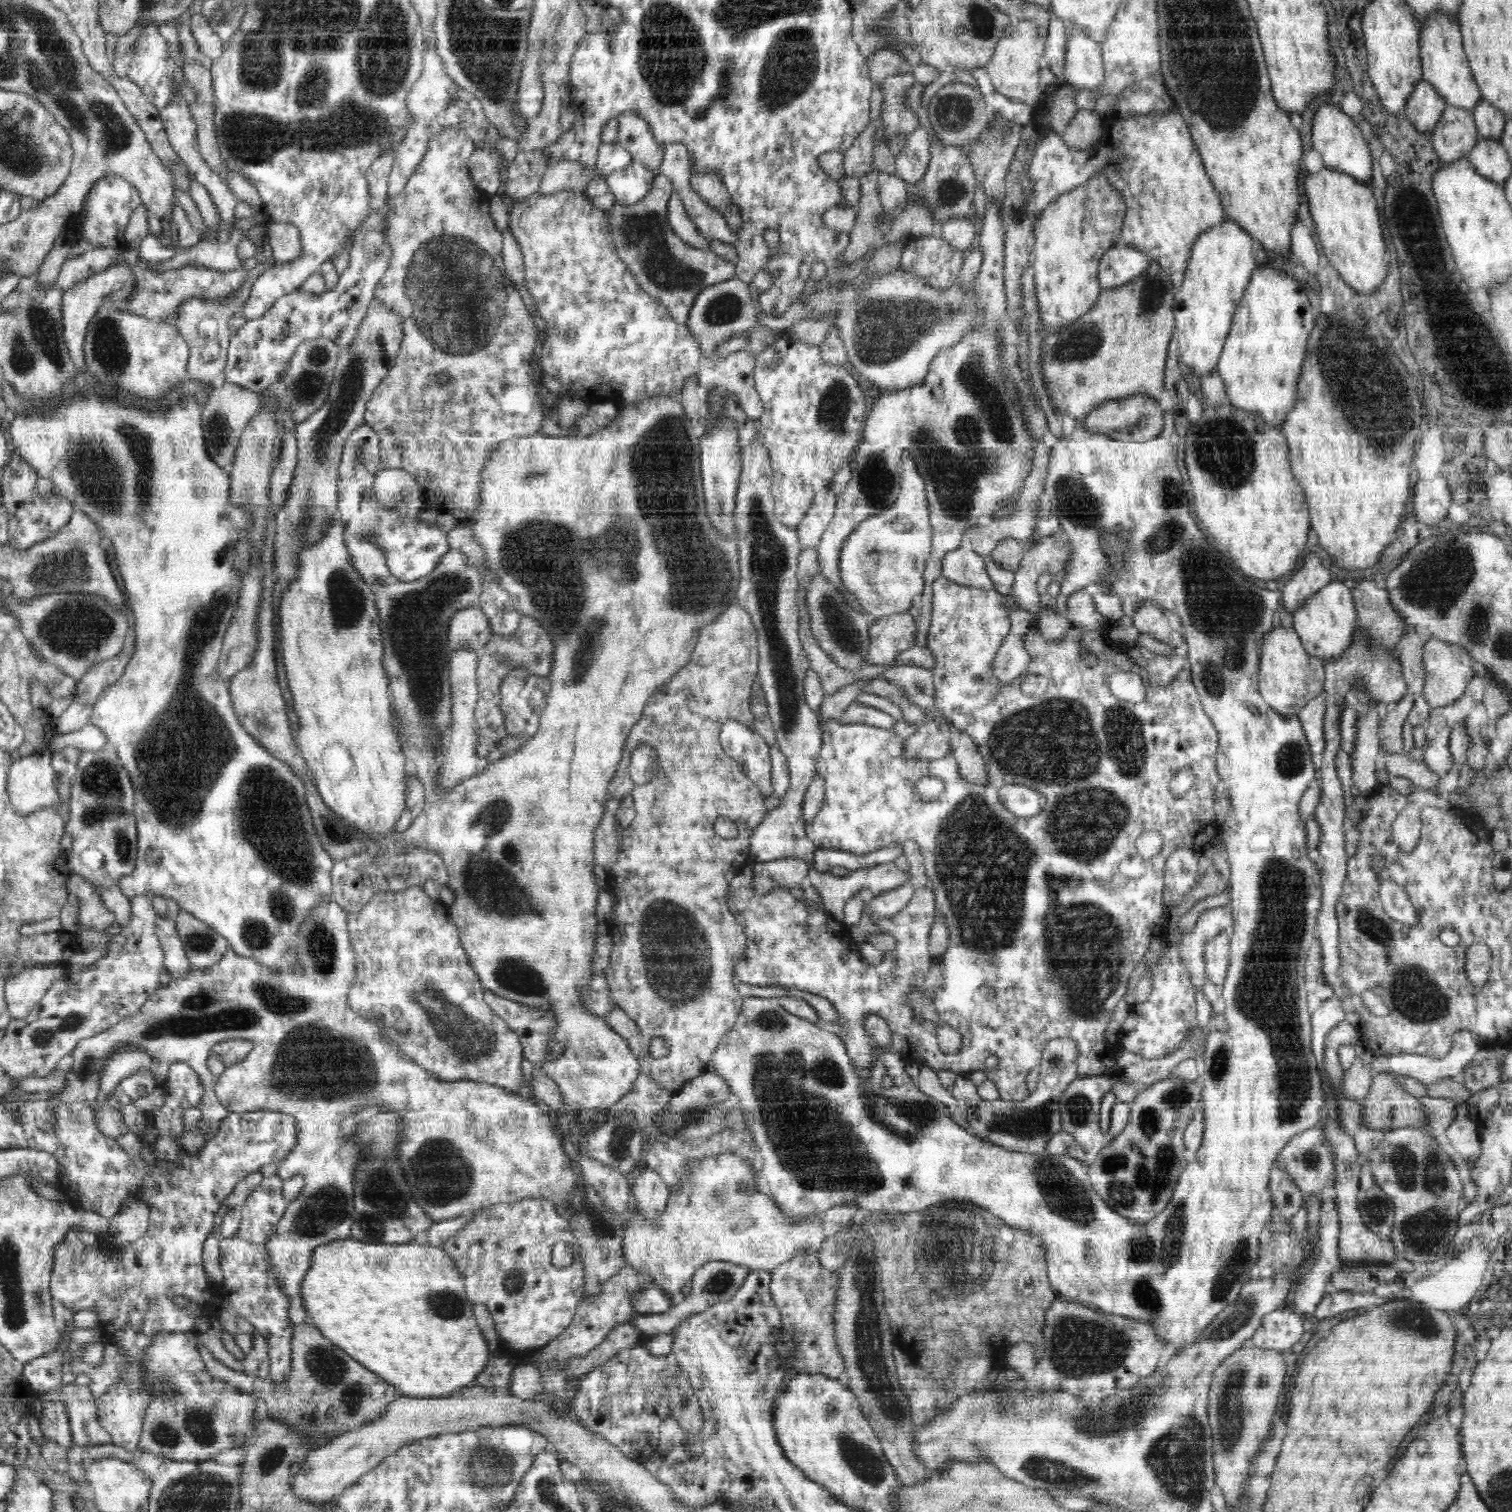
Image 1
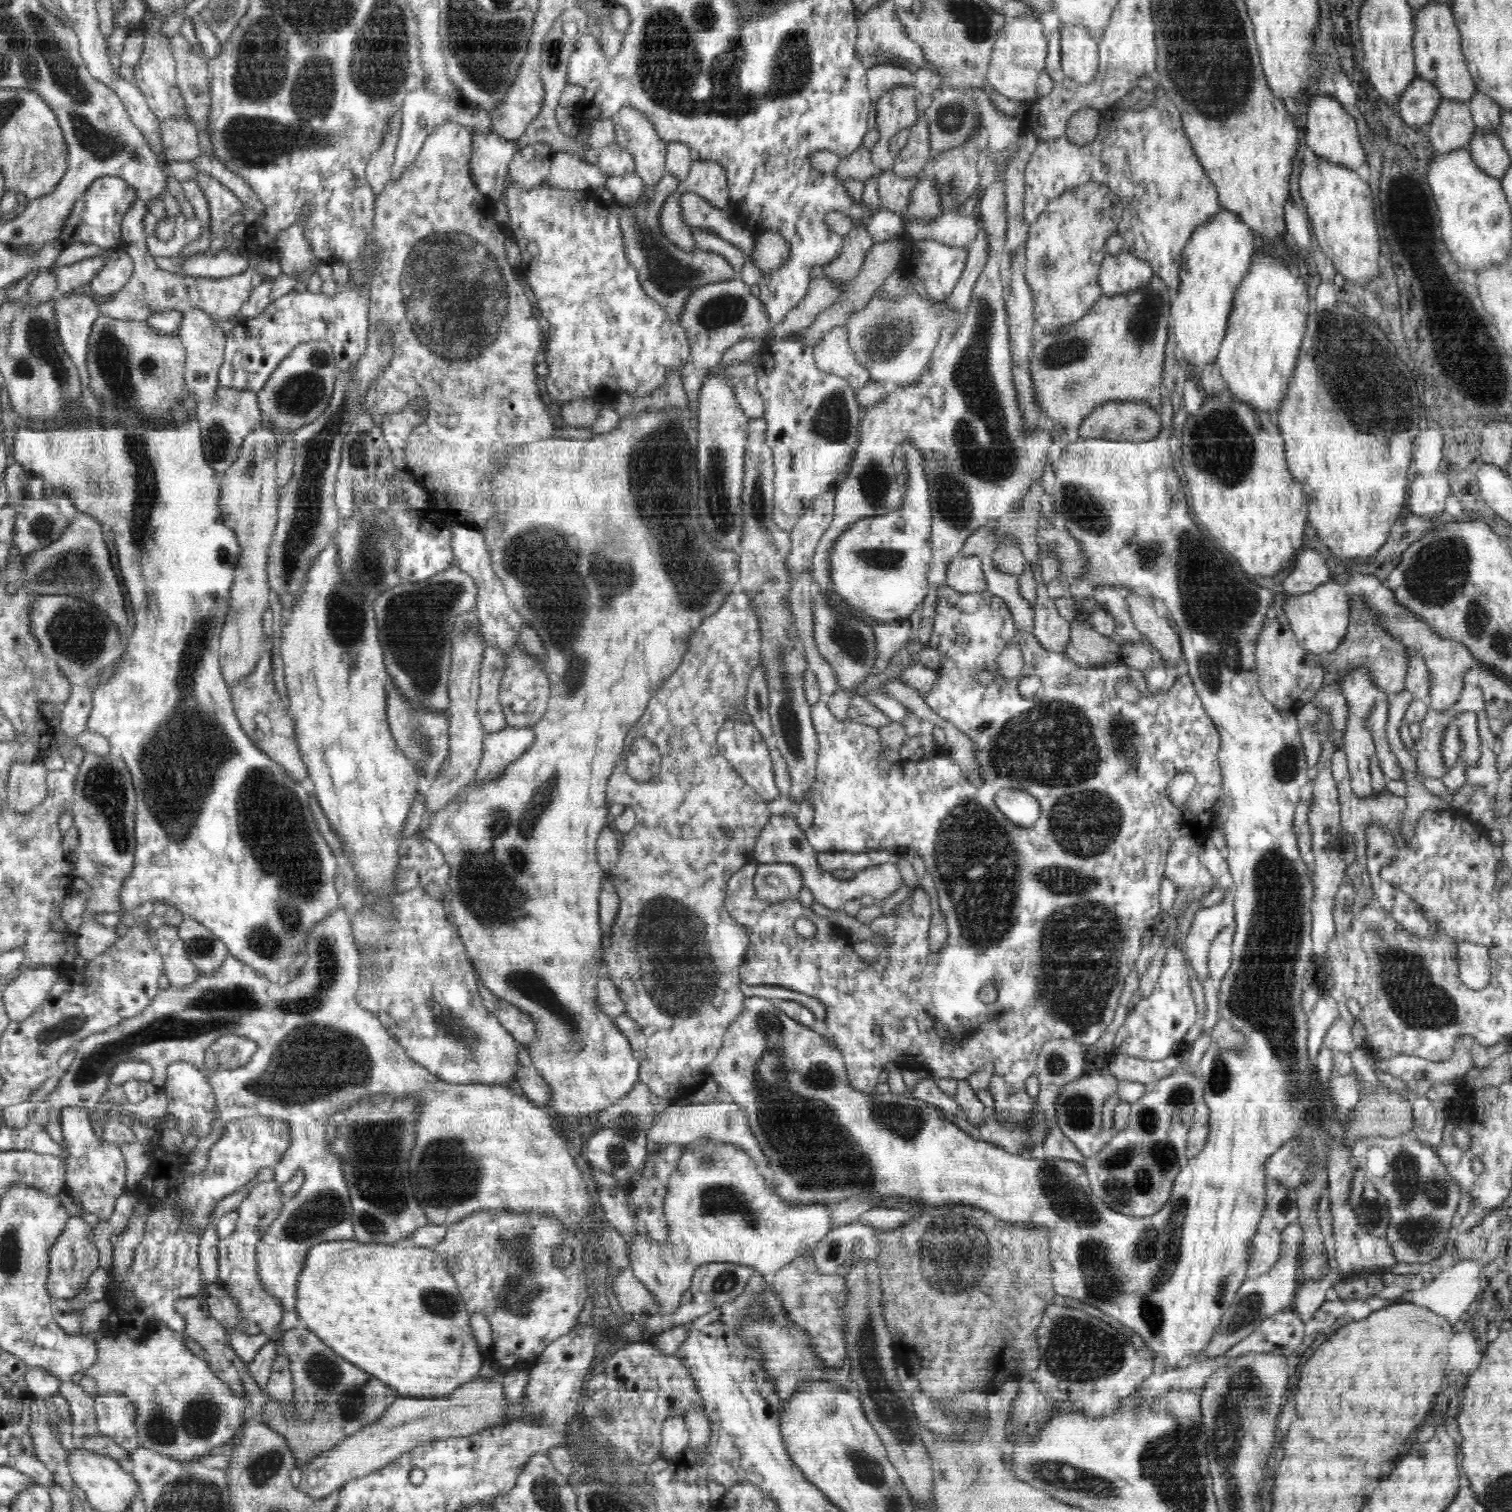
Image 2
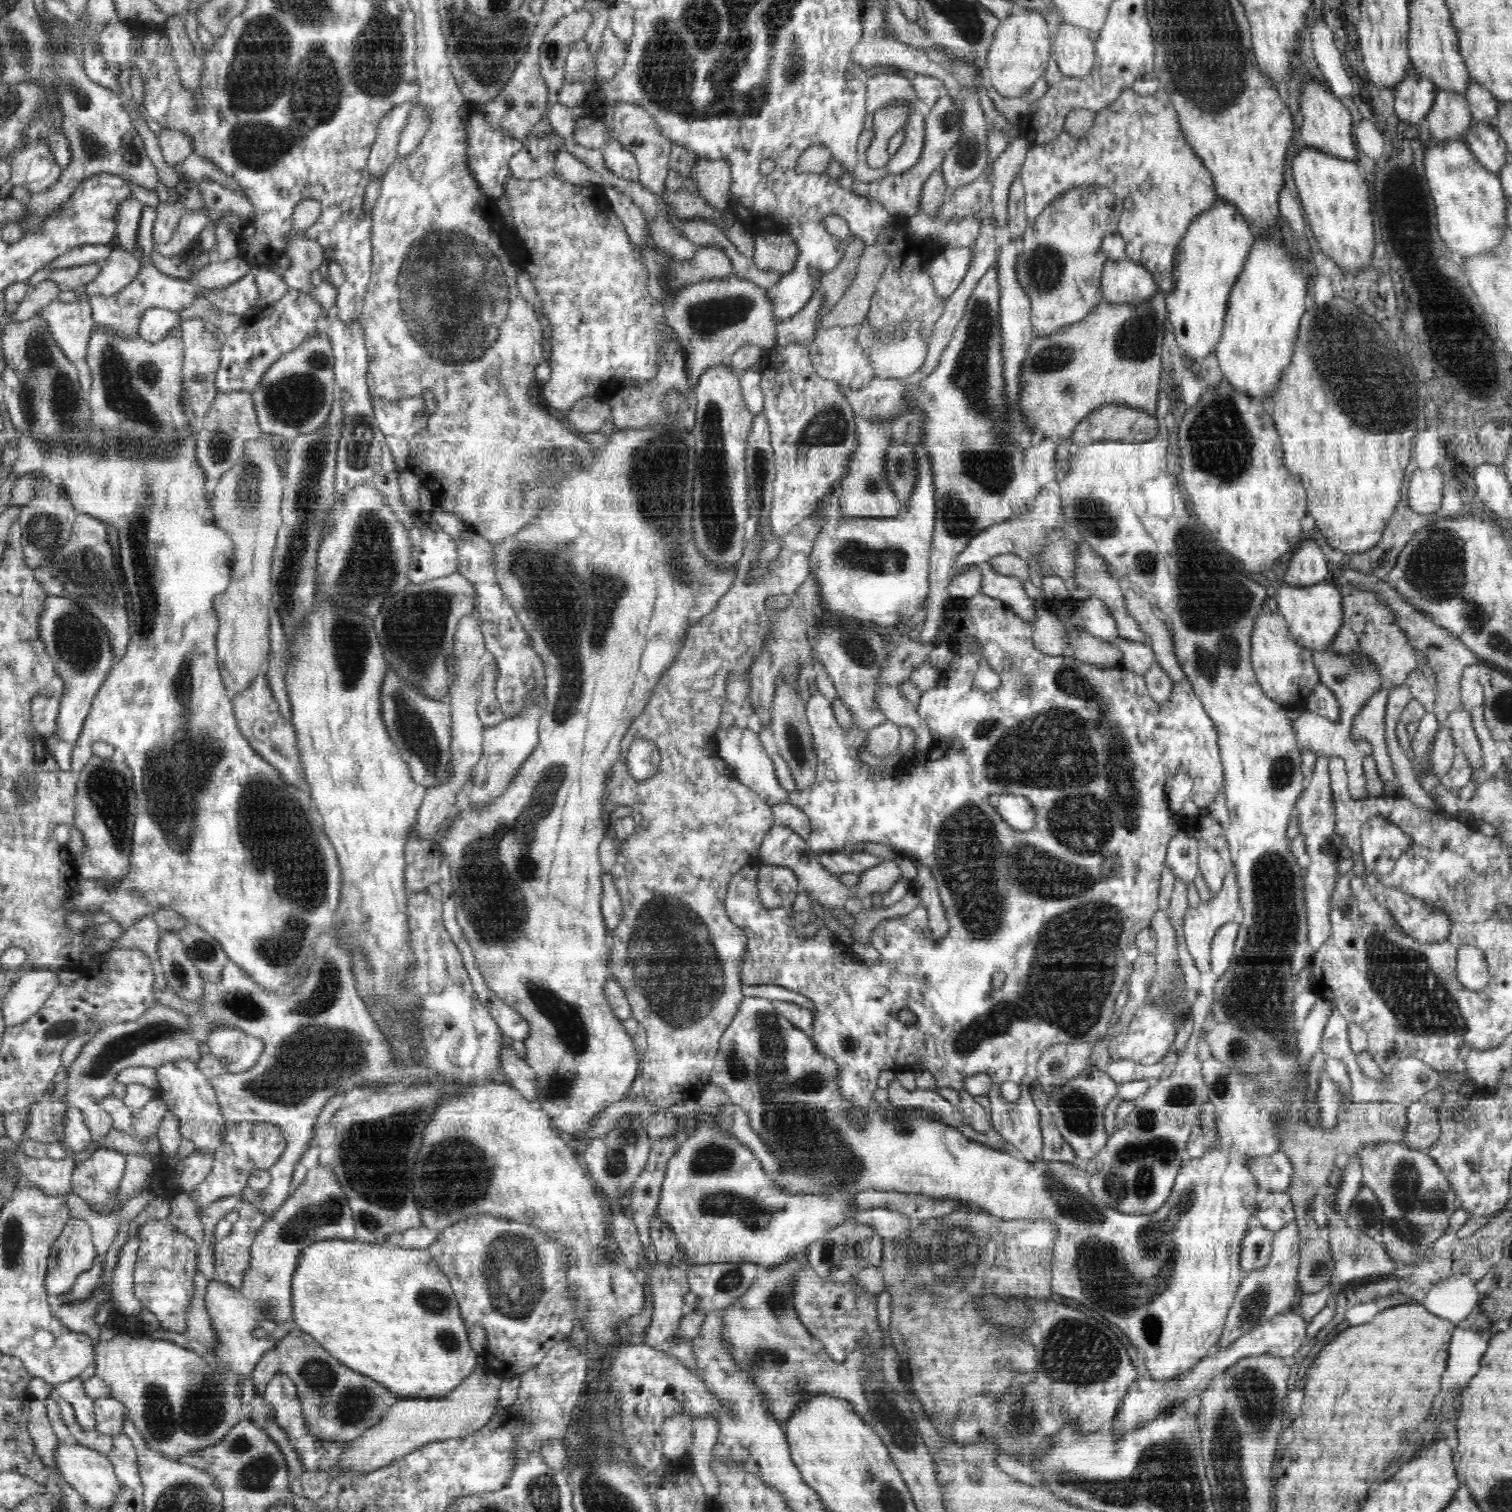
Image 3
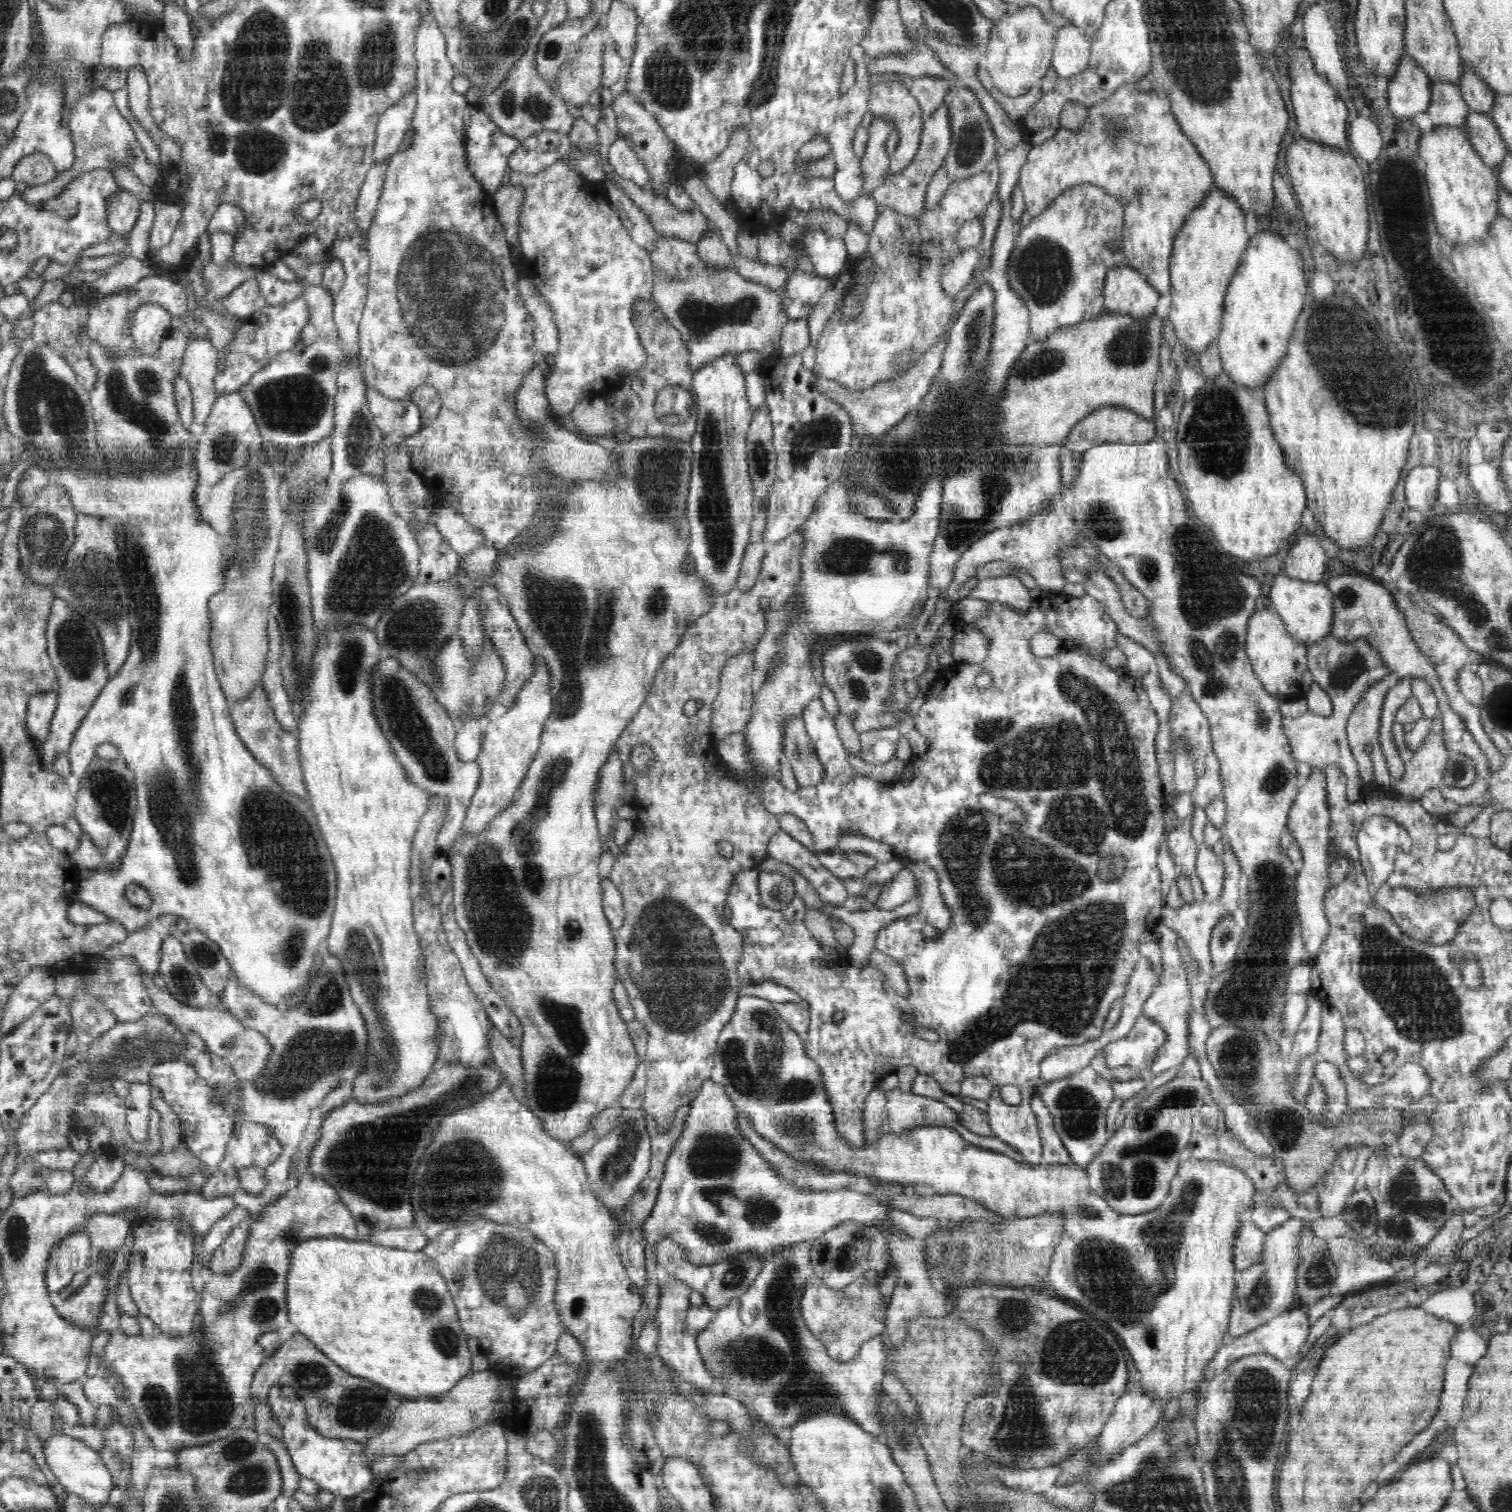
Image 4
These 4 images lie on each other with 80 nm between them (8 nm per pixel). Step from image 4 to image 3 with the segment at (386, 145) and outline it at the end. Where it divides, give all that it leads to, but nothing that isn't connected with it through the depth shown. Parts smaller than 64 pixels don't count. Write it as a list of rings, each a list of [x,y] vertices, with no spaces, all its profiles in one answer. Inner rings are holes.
[[[406,101],[387,112],[377,126],[377,135],[368,157],[370,178],[382,180],[398,155],[399,138],[414,103]]]

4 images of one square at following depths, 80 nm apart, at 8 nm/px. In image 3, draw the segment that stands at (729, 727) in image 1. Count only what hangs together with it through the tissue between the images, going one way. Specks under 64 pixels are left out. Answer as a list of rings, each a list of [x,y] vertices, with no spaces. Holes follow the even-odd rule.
[[[978,592],[970,598],[951,597],[945,603],[944,618],[940,624],[940,630],[933,643],[940,638],[945,638],[947,642],[941,643],[951,650],[952,658],[949,666],[940,671],[940,678],[934,688],[924,691],[917,706],[918,715],[925,720],[930,732],[936,732],[944,741],[937,741],[937,744],[946,742],[949,749],[941,752],[930,752],[919,759],[908,759],[902,762],[894,773],[887,776],[881,774],[878,767],[870,767],[862,763],[858,756],[859,750],[865,750],[867,730],[858,728],[855,724],[843,728],[835,719],[831,702],[825,696],[814,693],[807,698],[806,718],[813,734],[813,745],[818,757],[817,777],[811,787],[804,790],[789,793],[782,788],[777,781],[773,761],[767,754],[760,736],[757,732],[748,728],[726,728],[717,731],[717,754],[734,770],[736,777],[742,784],[757,792],[771,807],[776,804],[791,804],[796,806],[799,812],[804,813],[811,825],[809,836],[809,846],[815,853],[826,853],[843,850],[846,845],[859,845],[860,843],[872,842],[885,844],[892,847],[899,855],[907,856],[913,860],[922,861],[931,870],[932,876],[937,882],[939,896],[942,905],[946,910],[949,923],[949,931],[940,942],[934,942],[924,935],[924,930],[928,928],[928,914],[922,904],[918,904],[915,910],[905,914],[905,916],[889,919],[881,923],[873,932],[872,945],[880,954],[880,960],[874,963],[862,962],[852,948],[846,947],[843,943],[832,939],[830,931],[826,929],[824,922],[816,917],[812,912],[796,913],[791,905],[789,908],[768,909],[763,907],[759,892],[756,887],[758,865],[747,865],[741,868],[730,879],[727,896],[725,900],[725,910],[730,921],[737,928],[744,931],[748,938],[748,946],[743,954],[743,961],[740,967],[740,979],[742,985],[780,985],[794,992],[800,993],[805,998],[812,1000],[815,1006],[815,1017],[812,1023],[811,1039],[816,1045],[816,1051],[822,1053],[825,1058],[833,1060],[837,1064],[837,1077],[841,1099],[851,1104],[855,1110],[855,1126],[864,1124],[866,1116],[866,1106],[873,1101],[873,1094],[878,1089],[878,1078],[882,1070],[896,1070],[909,1066],[916,1072],[930,1071],[934,1077],[938,1088],[949,1086],[952,1090],[959,1091],[963,1088],[963,1082],[968,1076],[985,1072],[994,1084],[1002,1084],[1012,1080],[1018,1084],[1020,1089],[1019,1099],[1015,1102],[1006,1101],[1001,1093],[1000,1086],[992,1086],[989,1099],[989,1116],[992,1132],[1001,1135],[1007,1143],[1013,1144],[1022,1152],[1022,1156],[1030,1162],[1041,1160],[1043,1148],[1043,1136],[1039,1126],[1039,1110],[1036,1108],[1032,1095],[1030,1095],[1031,1084],[1037,1081],[1037,1062],[1043,1053],[1056,1044],[1073,1044],[1094,1042],[1104,1038],[1110,1028],[1109,1022],[1114,1012],[1115,1002],[1118,994],[1122,992],[1128,984],[1129,977],[1133,972],[1133,964],[1137,961],[1139,948],[1136,940],[1140,932],[1150,930],[1154,916],[1159,912],[1159,890],[1161,884],[1161,872],[1167,855],[1169,840],[1180,831],[1188,831],[1190,834],[1200,830],[1200,816],[1206,814],[1206,808],[1214,802],[1214,799],[1222,792],[1223,770],[1219,757],[1217,745],[1218,735],[1213,720],[1208,716],[1203,708],[1201,700],[1196,696],[1193,686],[1187,677],[1173,686],[1170,698],[1165,706],[1160,706],[1148,695],[1145,678],[1142,674],[1136,674],[1131,670],[1119,667],[1101,667],[1082,662],[1076,658],[1066,655],[1048,656],[1034,648],[1032,635],[1036,626],[1036,618],[1026,621],[1010,610],[1007,603],[996,598],[990,598]],[[964,637],[976,639],[976,648],[970,652],[962,654],[960,644]],[[984,659],[988,666],[998,674],[1001,683],[998,688],[991,691],[980,690],[974,686],[974,674],[978,668],[978,661]],[[902,766],[909,768],[907,776],[900,782],[898,774]],[[1178,771],[1186,771],[1193,778],[1193,789],[1190,800],[1193,801],[1195,810],[1202,813],[1193,816],[1181,816],[1174,813],[1169,807],[1167,796],[1165,795],[1166,781]],[[992,794],[1002,794],[999,796],[997,806],[998,812],[988,804],[988,797]],[[798,924],[818,925],[819,930],[814,936],[798,936],[796,926]],[[908,1008],[916,1015],[913,1025],[906,1025],[898,1019],[898,1012]]]

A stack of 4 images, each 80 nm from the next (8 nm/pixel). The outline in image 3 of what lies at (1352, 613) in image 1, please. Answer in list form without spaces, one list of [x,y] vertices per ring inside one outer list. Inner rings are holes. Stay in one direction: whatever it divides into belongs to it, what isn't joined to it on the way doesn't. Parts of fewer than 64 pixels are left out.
[[[1327,581],[1307,587],[1292,586],[1284,582],[1278,588],[1274,600],[1278,604],[1280,614],[1288,623],[1288,630],[1292,638],[1299,645],[1303,645],[1304,648],[1311,651],[1319,651],[1330,646],[1340,628],[1342,618],[1342,597],[1340,597],[1340,591],[1336,589],[1334,582]]]

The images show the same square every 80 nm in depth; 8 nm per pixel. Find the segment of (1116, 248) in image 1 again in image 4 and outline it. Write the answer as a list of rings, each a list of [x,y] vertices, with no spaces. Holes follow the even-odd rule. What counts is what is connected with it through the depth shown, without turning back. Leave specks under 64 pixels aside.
[[[1129,265],[1112,268],[1104,278],[1103,308],[1110,313],[1146,320],[1156,311],[1160,295],[1144,276]]]

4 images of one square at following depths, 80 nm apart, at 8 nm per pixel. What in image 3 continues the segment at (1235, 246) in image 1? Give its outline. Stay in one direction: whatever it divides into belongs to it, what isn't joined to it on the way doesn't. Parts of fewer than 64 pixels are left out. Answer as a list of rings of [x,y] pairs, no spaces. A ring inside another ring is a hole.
[[[1220,198],[1189,224],[1176,249],[1175,287],[1166,294],[1167,316],[1184,357],[1200,362],[1217,347],[1221,337],[1228,297],[1242,272],[1244,261],[1257,235],[1250,233],[1248,223],[1238,209]]]

